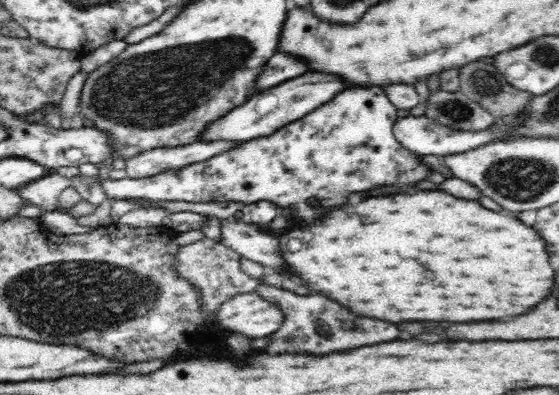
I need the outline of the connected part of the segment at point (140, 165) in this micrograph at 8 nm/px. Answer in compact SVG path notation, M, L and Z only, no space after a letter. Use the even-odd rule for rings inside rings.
M211 141L199 142L176 148L157 148L141 152L126 161L127 177L146 178L167 170L179 170L185 166L199 163L228 152L243 142L239 141Z

